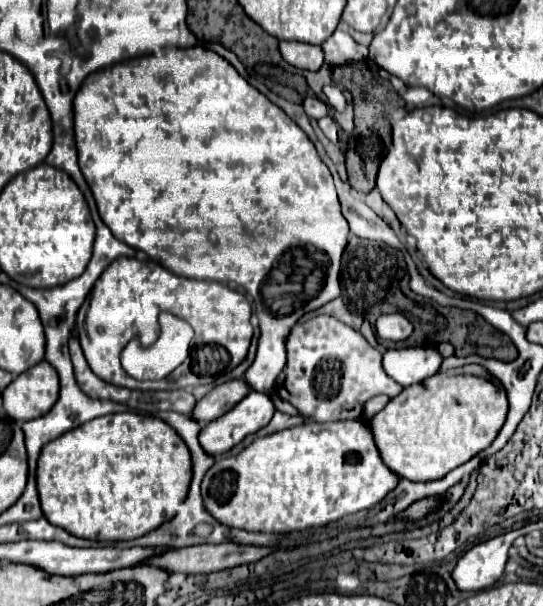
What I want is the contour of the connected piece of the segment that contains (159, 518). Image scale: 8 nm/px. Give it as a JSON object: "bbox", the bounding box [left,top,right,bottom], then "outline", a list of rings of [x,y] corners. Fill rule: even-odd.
{"bbox":[38,412,192,542],"outline":[[[136,412],[108,414],[108,416],[96,418],[92,422],[86,422],[84,426],[78,426],[76,430],[68,430],[68,434],[62,434],[60,438],[56,438],[56,442],[48,442],[48,446],[44,446],[44,454],[40,454],[40,462],[38,462],[40,504],[42,504],[42,510],[44,510],[44,516],[48,518],[48,522],[52,522],[54,526],[64,526],[64,530],[68,530],[70,534],[76,534],[80,538],[98,540],[98,542],[132,540],[132,538],[140,538],[140,536],[156,530],[158,526],[162,526],[164,522],[168,522],[170,518],[174,518],[178,514],[178,508],[182,506],[182,502],[188,496],[190,482],[192,482],[192,454],[190,454],[186,442],[164,420],[150,416],[150,414],[136,414]]]}

